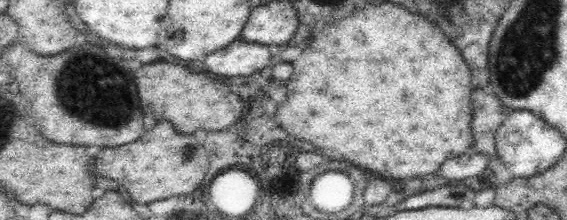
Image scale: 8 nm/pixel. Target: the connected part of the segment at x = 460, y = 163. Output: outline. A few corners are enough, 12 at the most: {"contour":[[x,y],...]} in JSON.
{"contour":[[469,151],[448,158],[440,174],[469,181],[487,168],[489,159]]}

